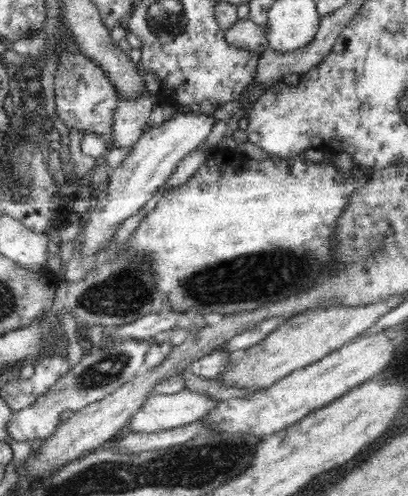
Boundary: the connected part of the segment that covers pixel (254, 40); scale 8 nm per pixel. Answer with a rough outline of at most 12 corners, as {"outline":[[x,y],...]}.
{"outline":[[238,18],[222,31],[226,43],[260,57],[270,49],[265,26]]}

